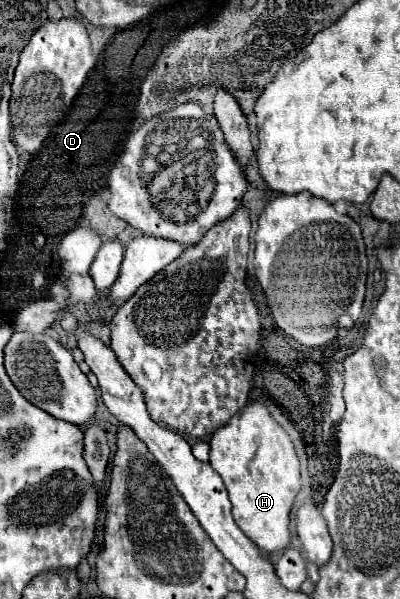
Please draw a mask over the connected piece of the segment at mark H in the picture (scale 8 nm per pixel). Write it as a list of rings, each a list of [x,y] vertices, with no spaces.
[[[260,402],[246,404],[210,440],[210,464],[222,476],[240,530],[266,554],[290,546],[290,510],[300,492],[300,462],[292,440]]]

